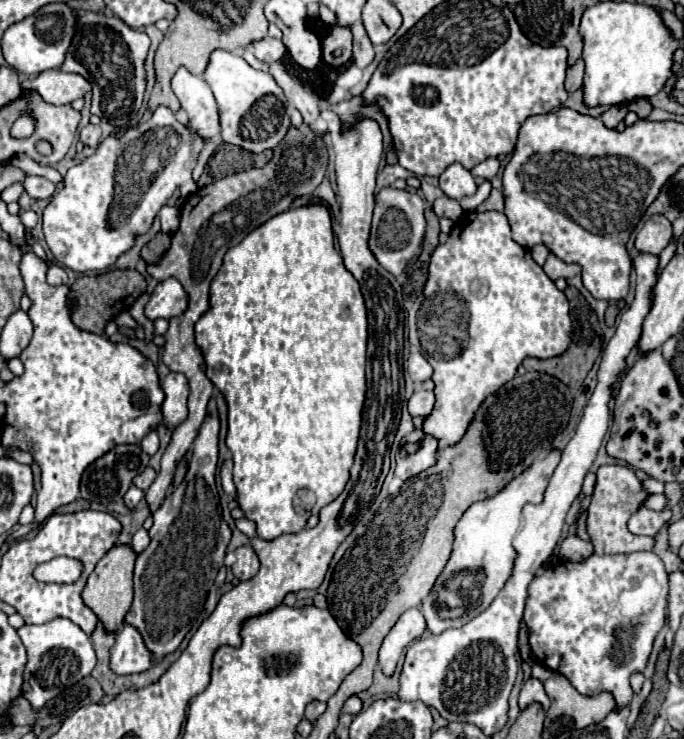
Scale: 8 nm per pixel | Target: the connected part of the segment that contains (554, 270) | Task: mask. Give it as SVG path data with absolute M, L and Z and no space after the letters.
M548 255L548 259L546 259L546 263L544 263L544 271L546 271L546 275L554 281L554 279L558 279L558 277L564 277L564 279L568 279L568 277L574 277L574 275L578 275L580 273L580 267L578 265L568 265L568 263L564 263L562 259L558 259L556 255Z

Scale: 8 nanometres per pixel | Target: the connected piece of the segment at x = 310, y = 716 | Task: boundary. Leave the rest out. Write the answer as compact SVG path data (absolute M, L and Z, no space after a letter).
M312 701L308 707L306 707L306 713L304 717L310 721L310 723L316 723L316 719L324 713L326 709L326 703L320 703L320 701Z

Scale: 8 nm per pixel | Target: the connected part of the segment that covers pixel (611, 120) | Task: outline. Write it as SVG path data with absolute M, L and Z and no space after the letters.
M612 105L604 115L602 115L602 121L606 127L616 127L628 113L628 107L626 105Z

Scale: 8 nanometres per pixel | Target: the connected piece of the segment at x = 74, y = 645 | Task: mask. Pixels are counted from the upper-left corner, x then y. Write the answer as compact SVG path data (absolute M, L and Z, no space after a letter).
M58 617L44 625L22 625L18 629L18 635L28 651L22 695L32 703L34 709L40 709L48 699L56 697L62 689L90 675L90 671L96 665L96 655L90 637L70 619Z

